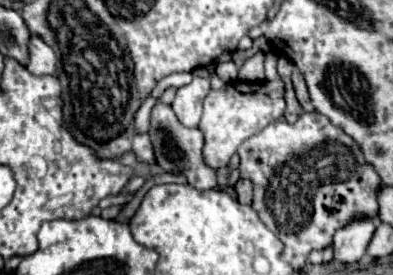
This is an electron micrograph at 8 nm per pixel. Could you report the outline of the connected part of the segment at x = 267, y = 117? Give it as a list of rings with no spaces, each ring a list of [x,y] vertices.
[[[266,52],[264,82],[230,82],[222,90],[210,90],[204,98],[204,114],[198,128],[204,132],[204,162],[214,170],[228,166],[244,140],[282,116],[286,104],[282,100],[284,86],[276,74],[276,60],[278,58],[272,52]]]

